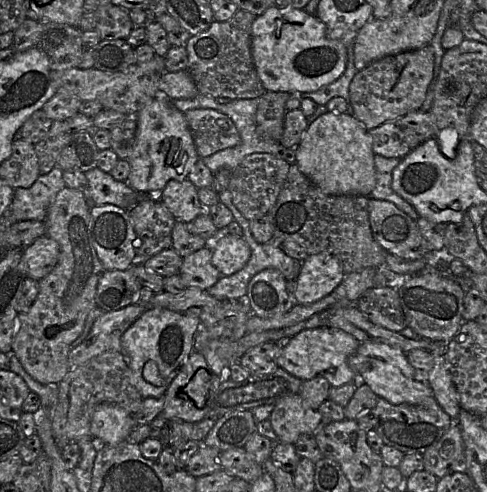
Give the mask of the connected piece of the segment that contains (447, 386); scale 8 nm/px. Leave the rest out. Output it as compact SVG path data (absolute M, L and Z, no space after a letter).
M431 352L435 355L433 369L428 376L428 385L433 390L433 395L443 411L456 420L462 410L459 395L455 388L450 373L449 363L444 352Z

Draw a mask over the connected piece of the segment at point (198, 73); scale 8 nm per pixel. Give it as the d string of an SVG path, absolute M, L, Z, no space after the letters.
M239 10L230 20L215 21L209 29L193 35L185 48L188 55L187 71L192 76L200 95L231 99L260 98L267 90L256 71L252 50L251 31L257 15Z

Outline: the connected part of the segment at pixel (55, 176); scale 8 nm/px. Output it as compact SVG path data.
M55 167L47 174L40 174L35 183L29 188L16 188L10 208L8 210L8 217L12 222L22 220L45 221L49 206L60 190L66 187L63 180L63 170Z

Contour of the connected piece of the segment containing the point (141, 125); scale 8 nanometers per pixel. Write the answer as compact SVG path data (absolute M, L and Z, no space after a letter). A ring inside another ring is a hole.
M161 96L144 106L135 116L137 129L132 152L127 158L130 174L127 184L138 193L158 193L171 180L187 180L200 159L183 112Z

